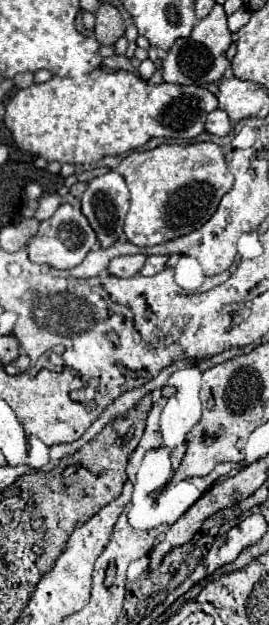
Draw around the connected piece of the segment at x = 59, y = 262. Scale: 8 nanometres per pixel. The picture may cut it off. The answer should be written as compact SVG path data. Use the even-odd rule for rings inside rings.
M62 204L54 212L54 216L40 222L40 228L32 236L32 240L28 242L26 250L28 250L30 260L36 264L48 264L48 266L58 268L58 270L70 270L86 258L86 254L90 252L90 248L96 242L98 242L96 234L90 228L86 216L80 212L80 208L74 208L72 204Z

